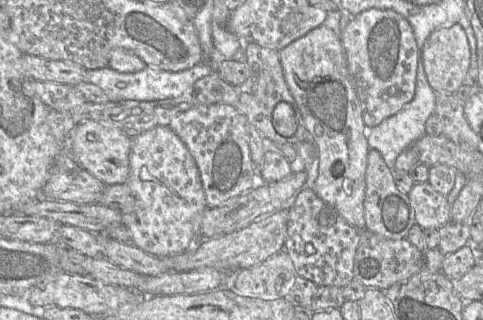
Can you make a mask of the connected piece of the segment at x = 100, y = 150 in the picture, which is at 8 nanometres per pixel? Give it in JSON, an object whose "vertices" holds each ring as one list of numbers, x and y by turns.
{"vertices":[[94,120,75,126,65,142,77,163,106,185,125,184,130,172,132,138,120,129]]}

